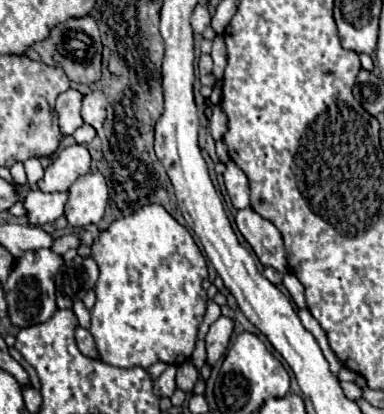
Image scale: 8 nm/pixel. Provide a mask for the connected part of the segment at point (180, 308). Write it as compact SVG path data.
M152 203L136 209L124 219L112 221L108 229L100 231L90 249L90 257L96 259L100 267L100 279L96 281L96 303L90 309L90 333L94 335L100 359L122 369L146 369L158 361L168 365L188 361L196 345L198 327L206 313L206 291L202 289L202 281L208 279L206 259L188 229L182 227L164 207Z

